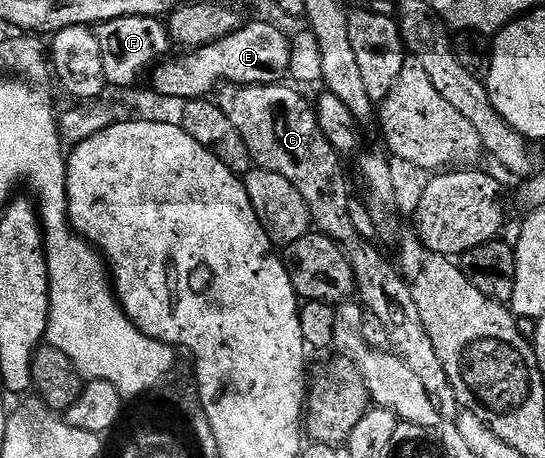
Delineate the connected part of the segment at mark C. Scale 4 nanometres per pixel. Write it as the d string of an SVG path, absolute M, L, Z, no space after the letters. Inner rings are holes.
M225 84L216 91L215 101L219 108L223 108L223 112L227 112L227 120L235 124L239 136L243 136L243 141L247 143L247 148L251 148L254 163L260 169L275 172L283 176L283 180L289 181L295 192L303 196L309 209L310 223L315 227L316 233L325 234L340 244L353 274L357 277L356 293L366 311L383 326L388 338L388 349L410 366L415 376L422 381L427 394L436 400L443 416L456 419L461 409L454 388L447 380L442 361L427 335L419 306L413 299L413 289L401 277L398 267L394 263L392 266L381 255L380 248L376 246L378 243L364 238L356 230L351 221L351 195L345 170L341 167L342 155L331 148L327 136L323 136L317 123L316 109L311 105L310 99L308 102L299 91L301 90L289 84Z

